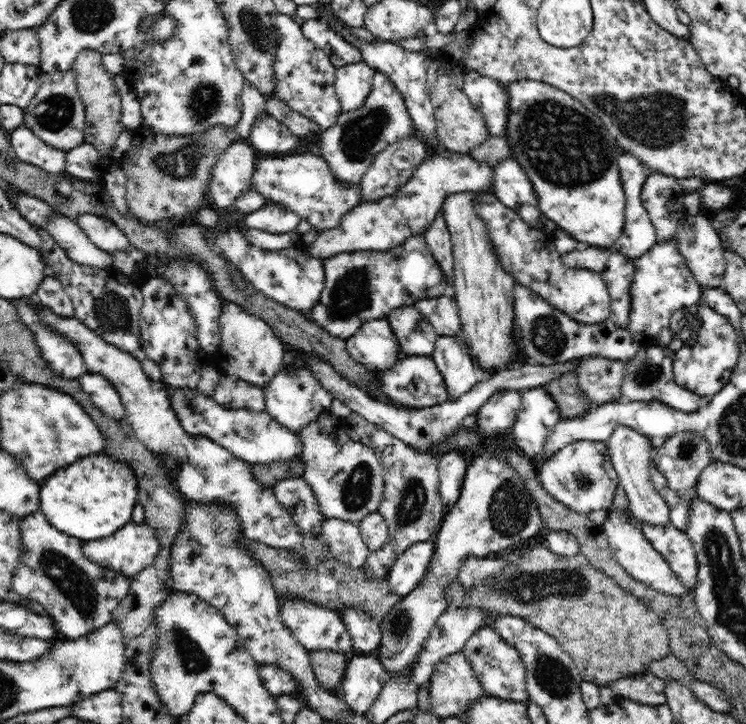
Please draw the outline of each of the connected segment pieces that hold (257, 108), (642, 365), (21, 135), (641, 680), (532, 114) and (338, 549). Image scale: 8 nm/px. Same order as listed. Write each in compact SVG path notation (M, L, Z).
M245 80L241 92L242 114L235 126L235 131L242 137L248 138L258 116L264 114L266 95L262 94L253 84Z
M667 346L641 347L630 360L626 360L622 378L623 401L658 401L680 412L696 412L707 404L709 398L694 394L676 384L673 371L675 352Z
M18 125L8 135L12 149L22 162L50 172L50 175L67 174L66 151L46 144L26 126Z
M649 672L639 673L612 682L609 687L617 697L639 702L640 704L657 706L666 702L666 695L664 695L666 682Z
M520 79L514 81L507 86L509 94L509 116L507 122L507 139L511 146L511 154L514 159L525 170L526 175L531 181L534 188L537 200L539 203L539 210L542 212L544 218L554 221L557 227L564 232L568 232L570 237L579 242L587 242L590 247L597 247L600 249L612 250L612 246L618 241L618 238L622 235L625 228L625 193L622 187L618 157L622 153L622 149L617 144L617 139L614 138L610 131L598 116L593 112L590 112L579 100L576 100L573 96L570 96L567 92L556 88L550 84L546 84L537 80Z
M337 518L325 519L318 534L324 547L330 549L332 557L351 567L362 567L371 554L357 523Z

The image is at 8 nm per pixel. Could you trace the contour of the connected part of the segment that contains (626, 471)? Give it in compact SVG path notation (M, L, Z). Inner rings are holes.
M616 426L614 432L604 441L608 444L612 464L616 469L619 485L626 492L629 509L635 518L652 525L670 525L669 504L664 497L656 491L654 483L650 479L650 464L654 457L653 446L655 442L651 437L644 436L628 428L627 426Z

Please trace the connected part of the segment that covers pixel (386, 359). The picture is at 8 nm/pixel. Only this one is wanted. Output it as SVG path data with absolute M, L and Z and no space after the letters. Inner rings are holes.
M386 319L369 320L362 323L358 332L348 339L345 339L347 351L350 356L360 364L366 365L370 371L381 371L392 369L394 363L403 358L399 352L399 344L396 335L391 331L389 322Z

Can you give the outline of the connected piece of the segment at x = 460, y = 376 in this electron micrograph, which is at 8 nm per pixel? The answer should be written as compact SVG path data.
M439 336L429 356L443 376L448 402L458 400L481 379L469 348L460 336Z

